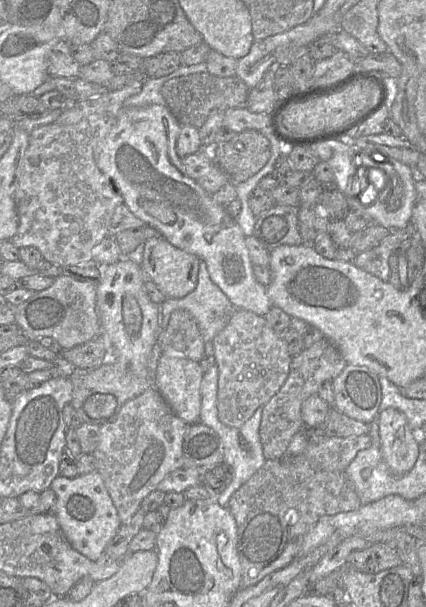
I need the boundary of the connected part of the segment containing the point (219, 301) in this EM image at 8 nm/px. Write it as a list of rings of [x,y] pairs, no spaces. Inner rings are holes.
[[[200,260],[198,265],[196,288],[183,298],[166,299],[160,305],[160,329],[167,326],[173,311],[184,310],[195,319],[205,343],[212,342],[226,326],[233,314],[234,306],[210,279],[206,262]]]

